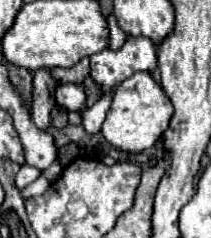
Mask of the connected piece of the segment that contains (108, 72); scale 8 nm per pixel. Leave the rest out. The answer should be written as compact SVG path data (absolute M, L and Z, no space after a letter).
M127 36L123 48L103 50L91 56L91 78L101 88L101 94L115 92L117 86L135 72L153 74L157 68L153 40Z

